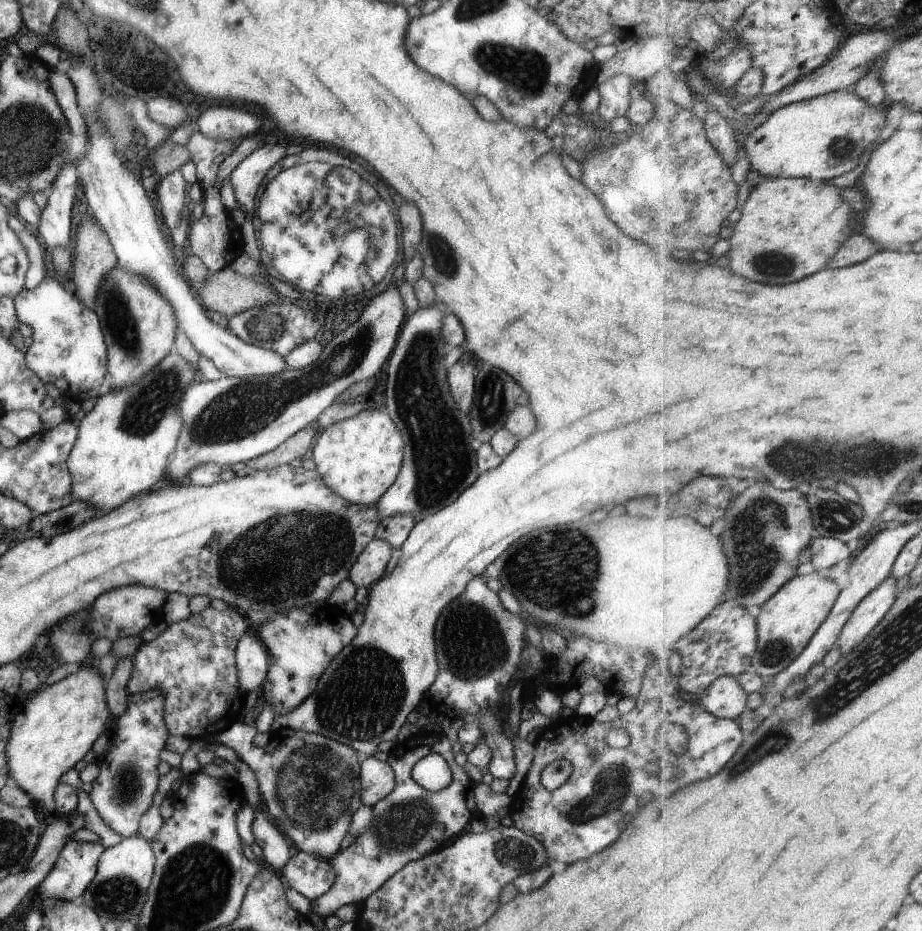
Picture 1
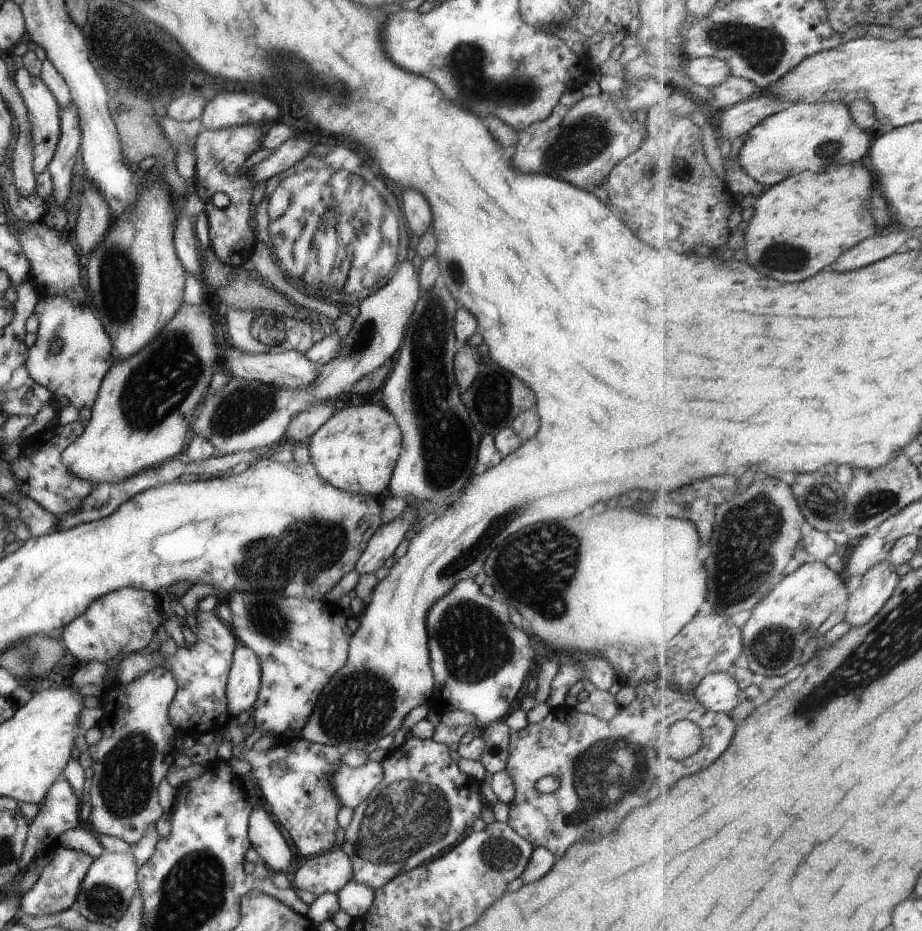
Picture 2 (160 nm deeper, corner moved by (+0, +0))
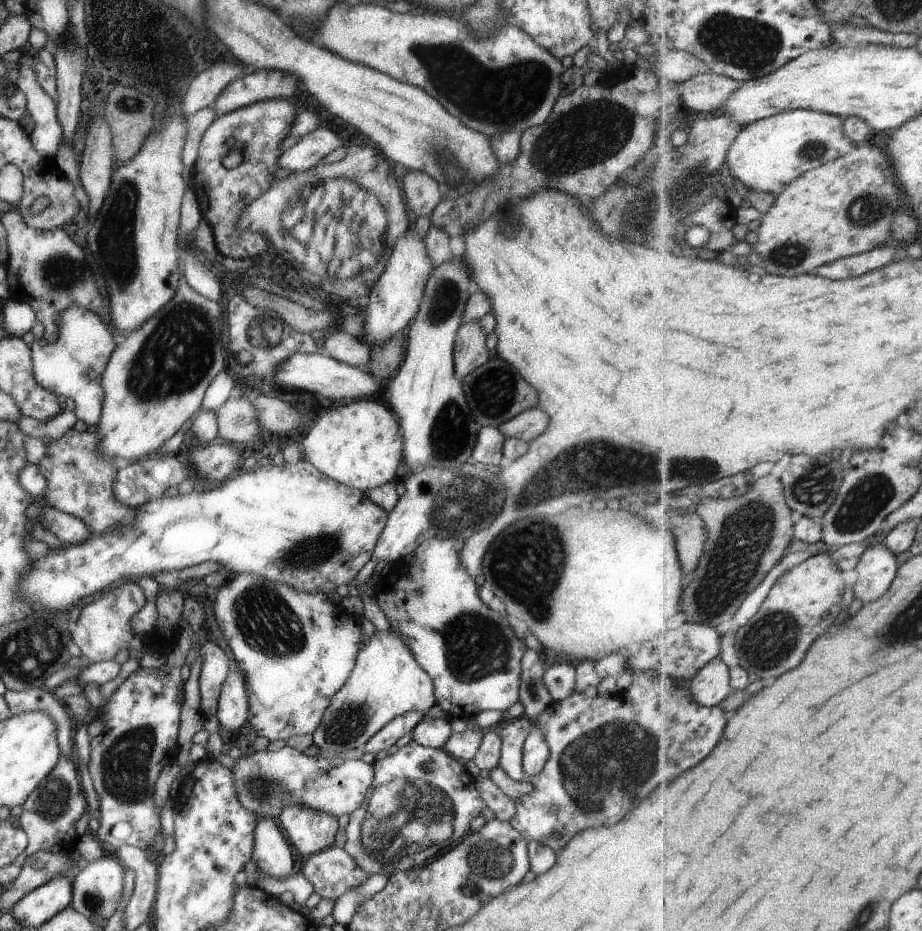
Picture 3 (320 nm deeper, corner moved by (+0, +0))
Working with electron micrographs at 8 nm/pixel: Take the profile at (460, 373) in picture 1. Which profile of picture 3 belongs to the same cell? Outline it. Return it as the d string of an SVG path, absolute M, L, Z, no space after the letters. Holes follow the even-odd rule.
M474 320L463 321L457 327L452 349L454 372L461 378L489 358L485 348L485 334Z

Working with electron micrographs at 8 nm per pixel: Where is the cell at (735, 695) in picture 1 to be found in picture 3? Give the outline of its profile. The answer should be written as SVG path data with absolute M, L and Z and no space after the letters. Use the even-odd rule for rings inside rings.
M720 656L698 670L686 685L696 701L705 707L718 707L733 691L730 668Z

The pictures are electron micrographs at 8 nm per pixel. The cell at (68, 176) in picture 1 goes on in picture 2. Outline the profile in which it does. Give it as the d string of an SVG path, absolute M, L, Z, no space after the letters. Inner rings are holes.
M72 103L61 110L60 124L61 134L46 172L50 175L52 183L50 196L53 197L57 207L63 209L67 194L70 192L71 173L75 166L77 150L81 145L78 116Z

